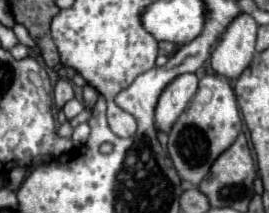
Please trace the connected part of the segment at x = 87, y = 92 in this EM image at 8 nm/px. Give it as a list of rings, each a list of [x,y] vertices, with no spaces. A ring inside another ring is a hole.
[[[84,85],[82,87],[82,97],[85,108],[92,110],[98,100],[98,91],[94,87],[90,87],[90,85]]]

